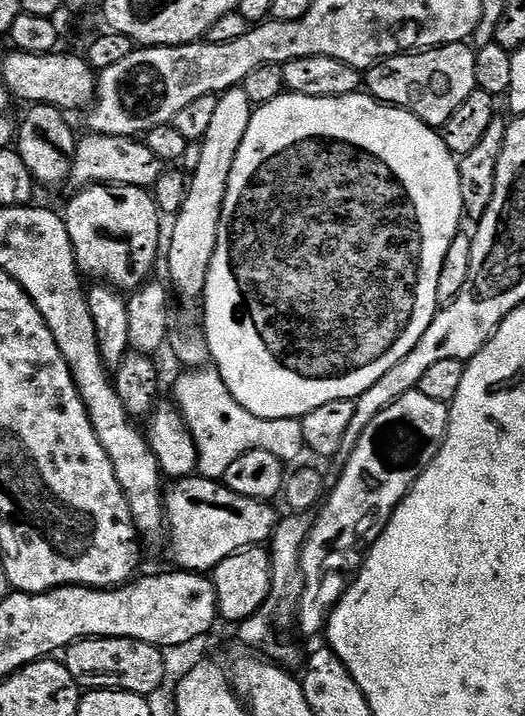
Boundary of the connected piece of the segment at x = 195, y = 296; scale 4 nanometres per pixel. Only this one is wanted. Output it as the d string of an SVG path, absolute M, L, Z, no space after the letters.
M237 86L232 88L228 92L221 92L219 96L216 97L216 101L218 102L217 108L214 110L214 114L210 118L210 126L206 130L206 134L204 135L204 139L199 141L198 148L200 148L200 157L197 158L196 160L196 169L193 170L193 172L190 172L190 179L188 182L188 193L186 194L186 198L184 199L184 205L180 207L180 211L176 213L174 217L174 223L171 225L172 229L172 237L170 238L170 250L169 250L169 274L167 276L167 279L172 282L171 287L174 289L176 287L176 292L178 295L181 296L182 299L184 300L196 300L199 301L201 297L204 295L204 287L206 286L206 274L210 270L210 258L214 258L214 246L218 242L218 226L220 225L220 215L222 214L222 202L226 198L226 190L228 189L228 183L230 182L230 170L234 170L234 158L238 158L238 146L242 146L242 138L246 138L246 126L250 126L250 118L252 117L253 111L254 111L254 105L250 102L250 98L246 98L246 94L244 93L243 87Z

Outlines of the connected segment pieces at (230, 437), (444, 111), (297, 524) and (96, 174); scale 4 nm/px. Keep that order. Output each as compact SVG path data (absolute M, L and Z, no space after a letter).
M214 366L186 370L174 384L173 399L183 414L188 432L194 438L197 473L208 480L223 479L235 458L250 450L264 450L285 464L303 453L304 439L299 419L260 419L250 414L230 394L225 380Z
M467 43L444 44L441 48L426 48L389 56L367 69L366 92L381 104L406 110L423 124L440 130L450 114L454 114L454 110L458 110L458 106L462 106L462 102L466 102L466 98L477 91L475 61L476 53Z
M288 514L288 517L277 519L276 528L272 531L272 539L270 541L270 555L272 558L272 592L268 595L268 601L261 606L260 611L256 615L251 616L248 620L243 621L239 625L240 636L239 643L247 645L249 649L260 650L264 644L264 648L269 657L273 661L279 662L284 666L292 666L296 659L301 659L300 652L292 644L287 644L284 640L272 636L272 619L280 616L284 612L284 604L288 604L297 599L300 595L302 587L302 577L300 574L300 555L304 549L306 538L312 529L312 520L304 514Z
M88 134L70 156L72 162L71 183L83 190L94 184L113 186L134 186L151 189L160 175L166 171L165 161L158 158L148 149L147 143L130 136L97 136Z

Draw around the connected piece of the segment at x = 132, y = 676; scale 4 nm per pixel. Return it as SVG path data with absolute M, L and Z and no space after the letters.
M90 638L79 640L63 649L62 662L70 670L70 678L82 690L122 690L151 697L164 684L164 656L150 642L134 638Z

